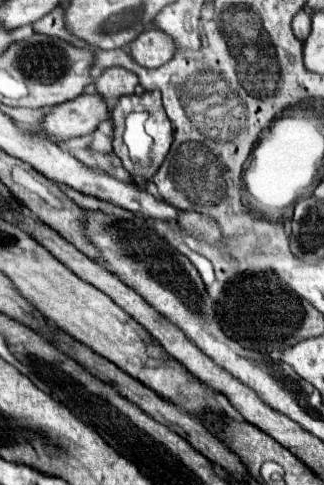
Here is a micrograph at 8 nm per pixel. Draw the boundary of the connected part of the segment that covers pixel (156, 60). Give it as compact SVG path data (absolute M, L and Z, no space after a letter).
M152 27L136 37L136 41L130 43L130 55L144 67L160 67L166 61L170 61L176 55L176 41L162 33L160 29Z

